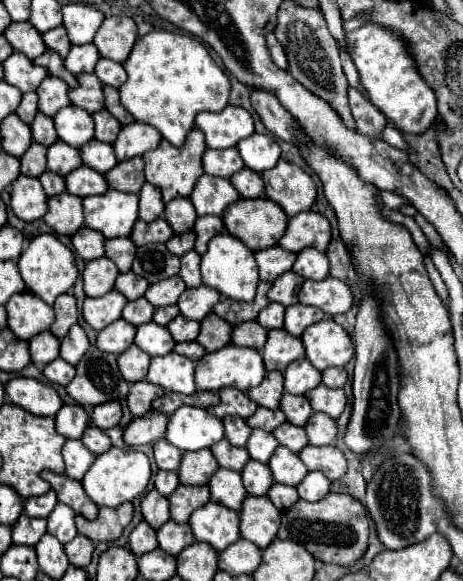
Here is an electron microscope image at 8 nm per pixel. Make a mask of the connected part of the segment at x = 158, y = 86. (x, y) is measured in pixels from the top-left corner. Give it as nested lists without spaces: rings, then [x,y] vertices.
[[[155,30],[151,34],[145,34],[137,38],[129,58],[123,62],[123,68],[127,72],[125,84],[119,88],[121,104],[127,112],[133,114],[137,122],[155,126],[165,140],[169,140],[173,146],[183,146],[187,132],[193,128],[193,120],[197,112],[221,112],[227,106],[229,98],[229,78],[225,72],[215,64],[215,60],[209,56],[207,48],[191,38],[189,34],[173,34],[165,30]]]

